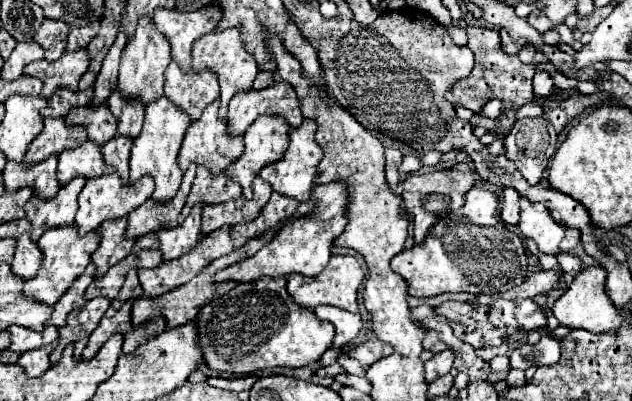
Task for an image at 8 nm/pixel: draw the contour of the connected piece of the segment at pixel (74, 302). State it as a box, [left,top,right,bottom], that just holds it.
[46,265,94,327]

